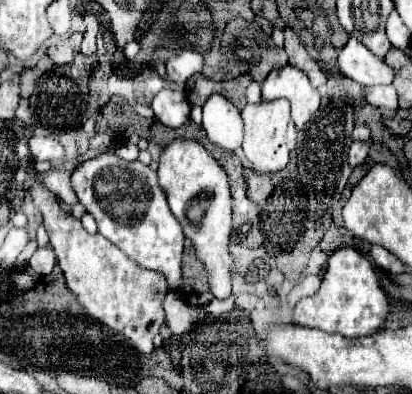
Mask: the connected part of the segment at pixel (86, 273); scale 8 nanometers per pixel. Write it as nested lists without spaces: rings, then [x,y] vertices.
[[[28,175],[22,183],[22,189],[30,193],[34,207],[40,211],[58,257],[58,265],[64,271],[66,285],[86,307],[88,315],[124,335],[140,353],[152,353],[154,341],[160,333],[160,327],[164,325],[162,301],[168,293],[164,277],[138,265],[136,261],[130,261],[130,257],[124,257],[124,253],[114,247],[114,243],[106,241],[106,237],[100,233],[88,233],[80,219],[60,209],[58,197],[48,191],[38,177]]]

